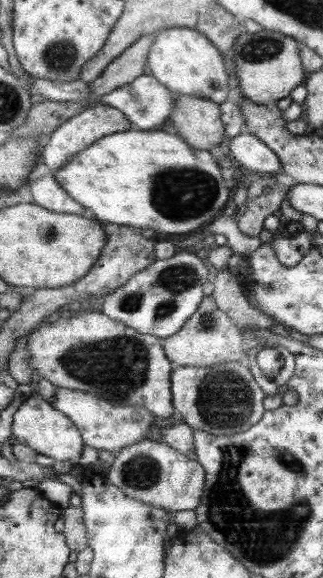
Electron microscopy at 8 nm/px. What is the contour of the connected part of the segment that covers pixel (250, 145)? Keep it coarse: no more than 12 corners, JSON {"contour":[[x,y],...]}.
{"contour":[[253,134],[231,139],[229,155],[249,173],[278,173],[277,155]]}

